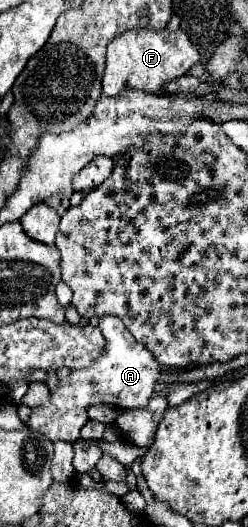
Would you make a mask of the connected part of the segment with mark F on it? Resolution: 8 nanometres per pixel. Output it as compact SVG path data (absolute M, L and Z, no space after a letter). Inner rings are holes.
M141 28L141 30L123 32L107 46L103 94L117 96L125 88L135 88L135 90L157 94L163 90L167 82L187 74L189 68L195 66L197 62L199 62L199 52L183 30L153 32L153 30Z

